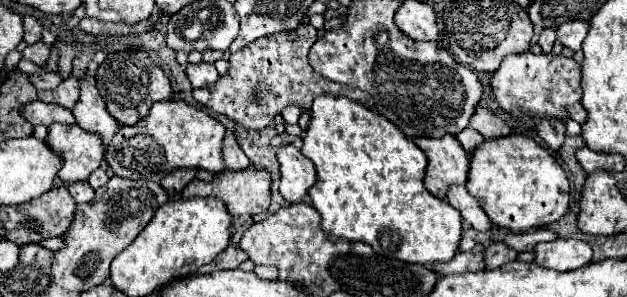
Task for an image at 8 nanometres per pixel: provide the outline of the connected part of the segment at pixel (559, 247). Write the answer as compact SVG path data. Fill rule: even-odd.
M556 238L552 242L542 242L534 246L534 260L538 266L552 270L576 270L592 260L592 248L582 240Z

